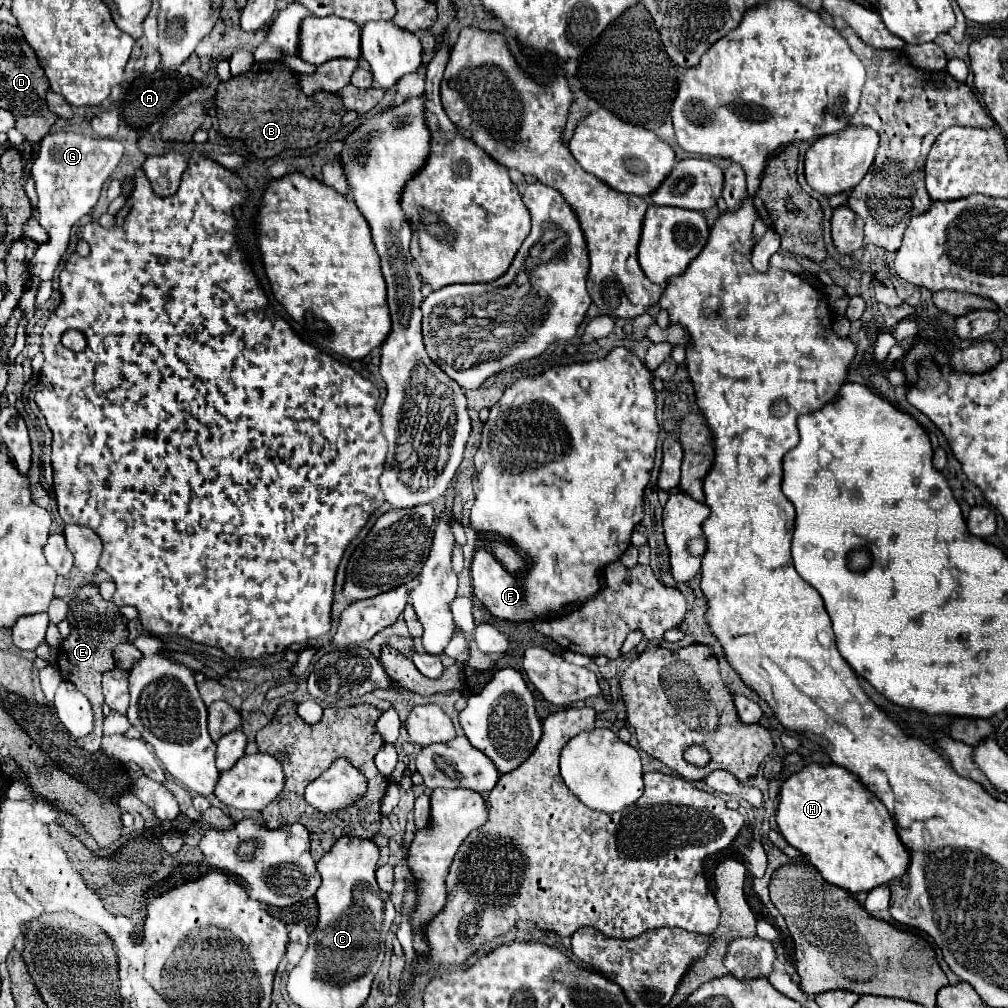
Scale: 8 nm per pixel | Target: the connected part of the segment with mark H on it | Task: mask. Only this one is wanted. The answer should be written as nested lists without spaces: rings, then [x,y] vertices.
[[[809,764],[791,774],[779,788],[775,818],[783,838],[803,852],[827,882],[851,894],[889,884],[889,880],[901,878],[909,866],[907,848],[899,840],[887,808],[855,774],[837,764]]]

